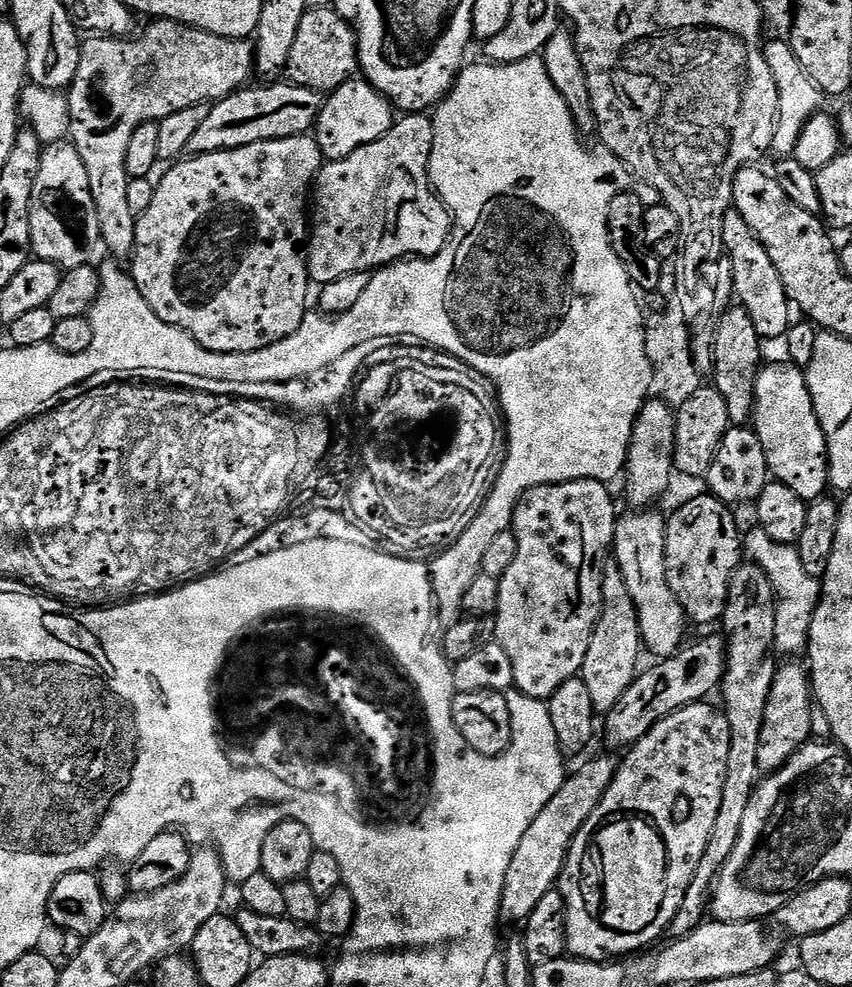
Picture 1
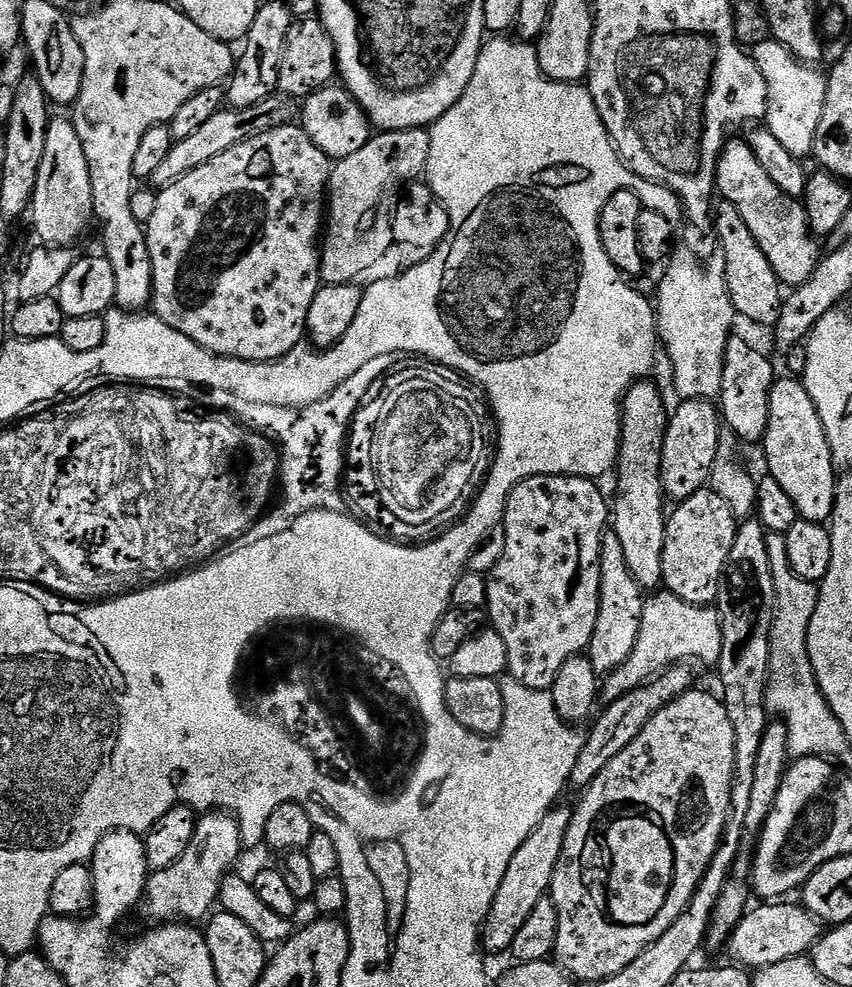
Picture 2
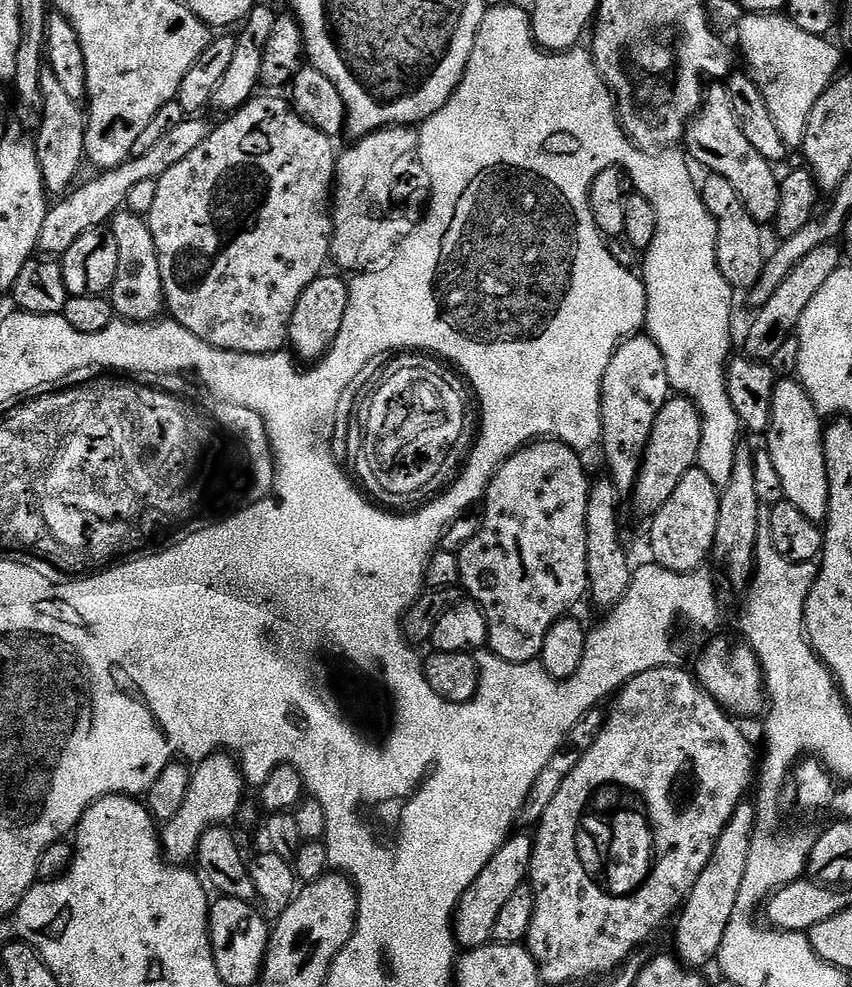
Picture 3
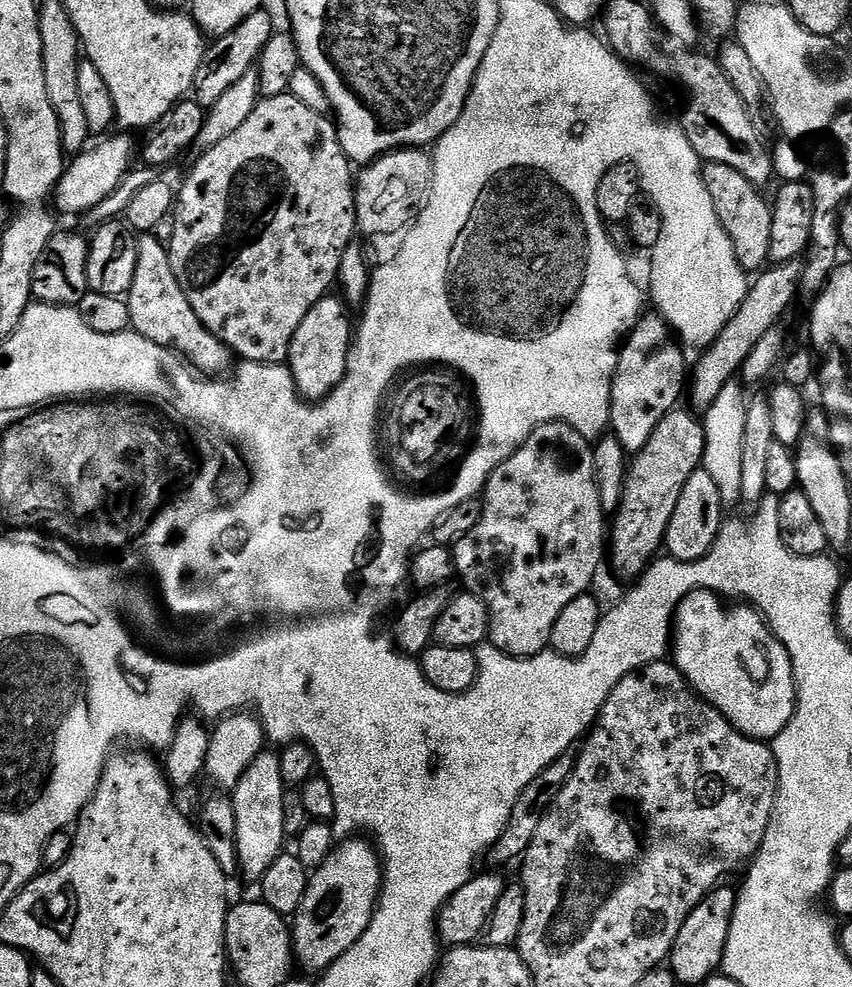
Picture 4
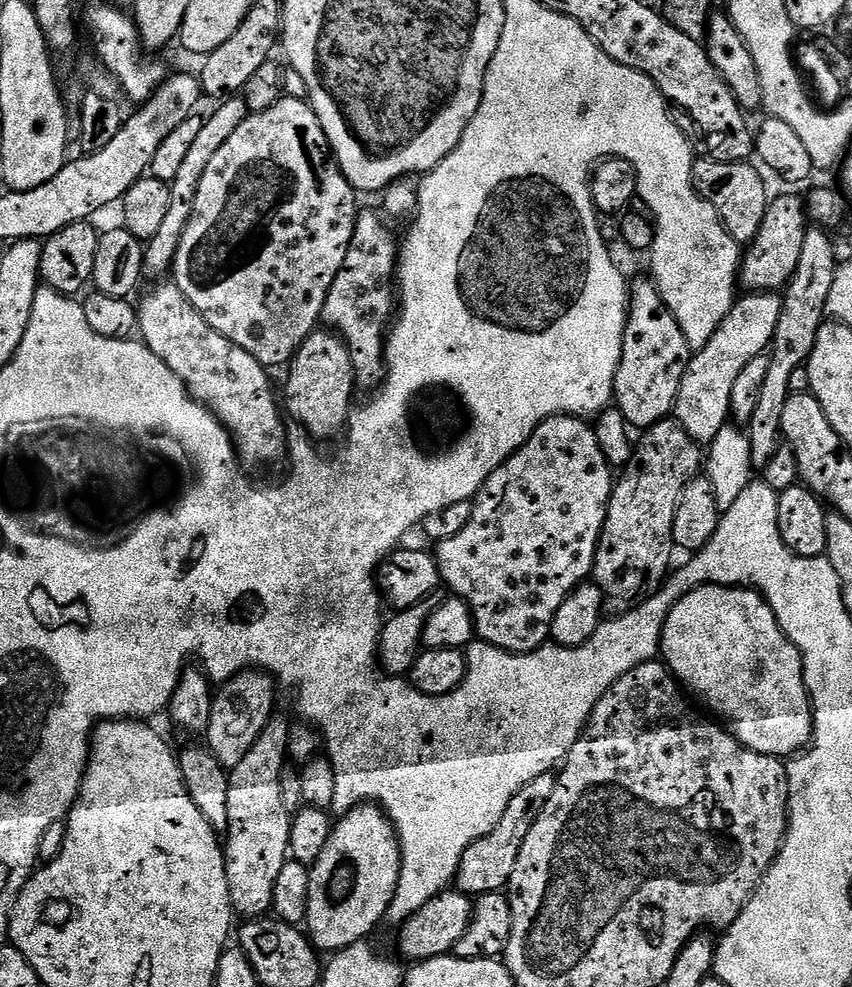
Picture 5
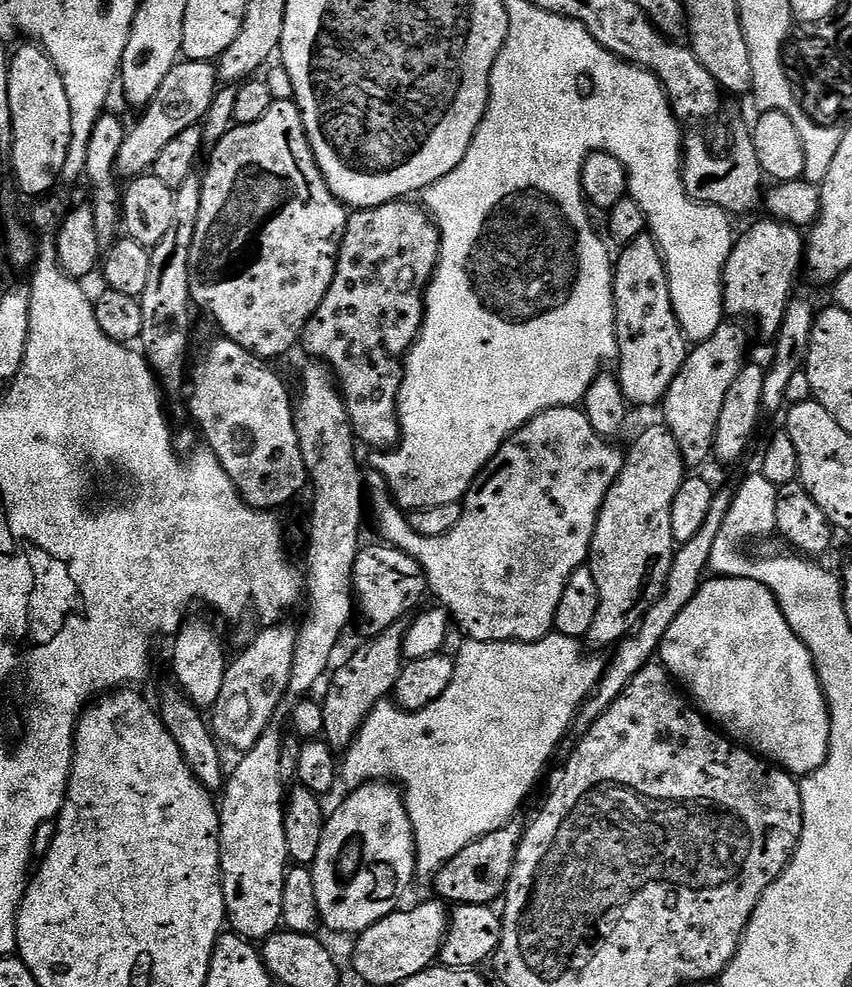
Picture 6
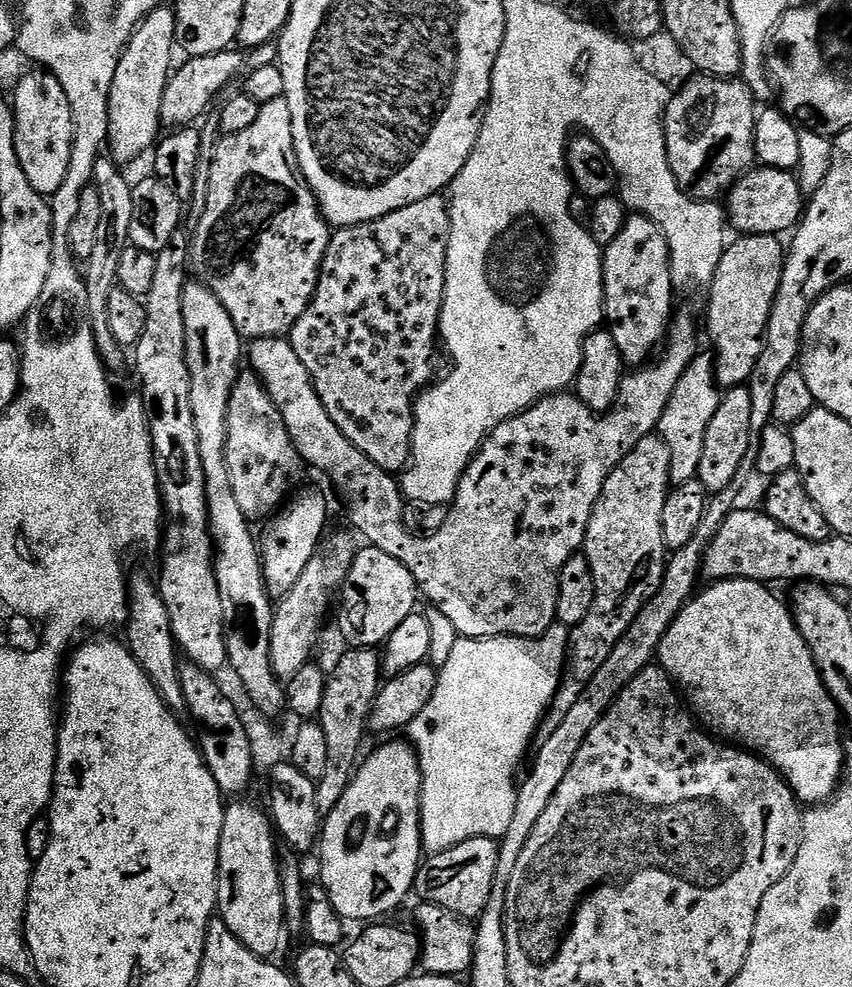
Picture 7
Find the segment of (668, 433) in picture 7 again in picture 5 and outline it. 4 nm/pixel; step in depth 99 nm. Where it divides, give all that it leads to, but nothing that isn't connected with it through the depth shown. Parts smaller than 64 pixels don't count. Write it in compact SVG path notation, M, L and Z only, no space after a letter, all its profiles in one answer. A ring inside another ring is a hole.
M753 292L744 294L733 303L732 309L722 318L718 330L706 342L706 346L695 349L691 362L686 366L686 374L682 378L682 386L678 386L678 398L674 409L674 418L701 446L709 446L718 437L718 432L729 425L732 411L730 410L730 393L738 374L750 363L750 358L758 358L769 351L774 330L778 326L778 314L782 314L782 299L775 292Z

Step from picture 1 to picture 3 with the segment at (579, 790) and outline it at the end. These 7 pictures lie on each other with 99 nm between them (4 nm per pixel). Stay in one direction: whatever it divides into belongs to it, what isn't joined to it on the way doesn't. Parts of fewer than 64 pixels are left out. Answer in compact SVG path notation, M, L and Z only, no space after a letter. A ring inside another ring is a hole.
M513 835L508 843L500 848L496 857L488 864L488 869L482 873L475 884L460 900L460 906L454 913L454 931L456 943L463 949L482 948L494 936L494 924L498 922L498 914L514 894L529 879L532 870L532 854L534 840L530 835ZM524 880L524 881L523 881Z

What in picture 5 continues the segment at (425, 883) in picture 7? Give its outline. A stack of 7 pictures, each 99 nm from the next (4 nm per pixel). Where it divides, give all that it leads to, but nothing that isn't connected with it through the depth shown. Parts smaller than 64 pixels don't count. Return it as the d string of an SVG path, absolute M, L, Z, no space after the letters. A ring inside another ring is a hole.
M555 771L538 774L534 782L526 782L526 786L522 786L522 790L518 790L514 798L510 798L510 806L506 806L502 822L498 822L498 826L494 826L490 834L478 838L478 842L474 842L466 850L466 854L462 854L454 881L455 891L475 898L491 892L504 892L507 889L510 874L514 874L514 865L520 860L522 842L526 842L526 834L530 834L534 822L538 822L538 814L542 814L546 802L550 802L556 778Z

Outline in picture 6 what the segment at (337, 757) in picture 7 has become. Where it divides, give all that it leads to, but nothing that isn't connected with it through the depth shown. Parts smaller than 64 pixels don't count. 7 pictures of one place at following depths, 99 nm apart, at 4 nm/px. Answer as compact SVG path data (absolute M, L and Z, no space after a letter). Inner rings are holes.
M407 619L394 622L394 626L386 626L382 634L367 637L364 645L341 666L331 673L332 685L328 693L322 697L323 740L330 745L333 752L340 754L354 742L354 738L362 730L366 718L374 710L374 706L387 701L396 691L396 683L402 674L404 665L404 639L409 621Z

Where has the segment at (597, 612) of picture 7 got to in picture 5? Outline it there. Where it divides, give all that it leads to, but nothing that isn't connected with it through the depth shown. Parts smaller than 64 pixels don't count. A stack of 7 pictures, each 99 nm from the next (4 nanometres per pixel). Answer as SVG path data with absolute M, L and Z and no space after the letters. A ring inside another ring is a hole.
M675 418L660 420L641 436L644 437L641 440L639 437L638 443L633 447L630 462L619 473L612 497L608 499L608 513L592 567L594 582L604 591L605 597L611 603L613 600L616 604L628 604L624 606L635 606L653 596L669 575L668 563L672 560L672 552L674 553L674 510L678 510L678 498L682 498L686 482L690 482L702 468L701 445L696 444L690 434L686 434L686 430Z

